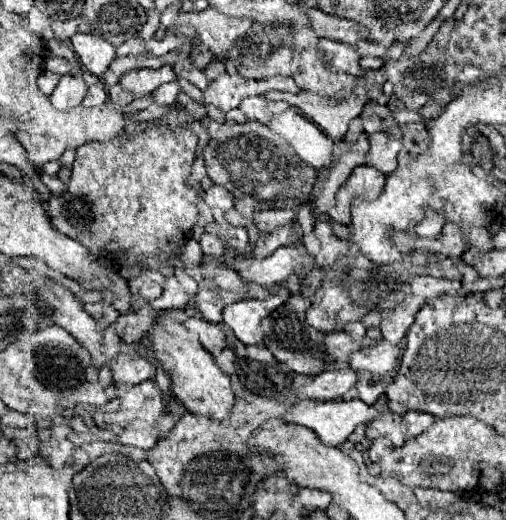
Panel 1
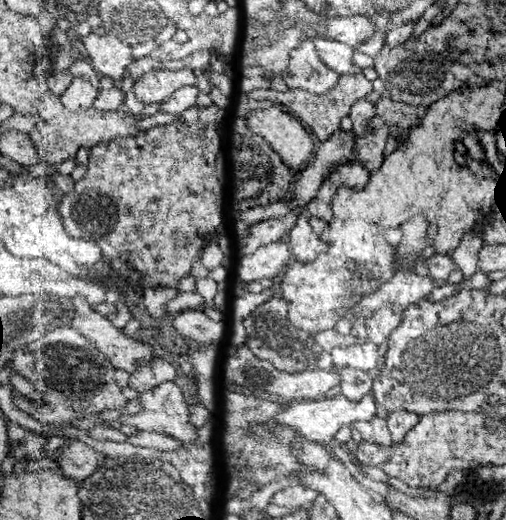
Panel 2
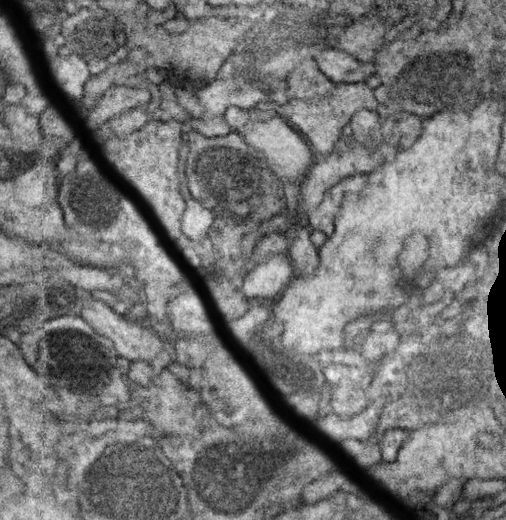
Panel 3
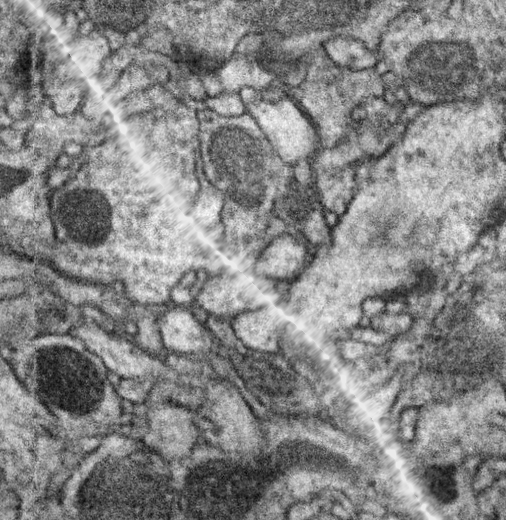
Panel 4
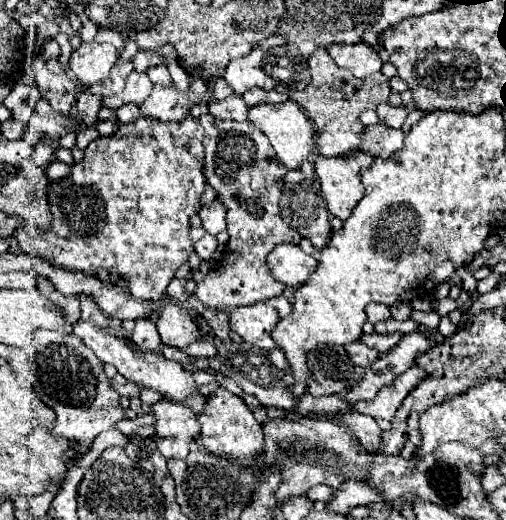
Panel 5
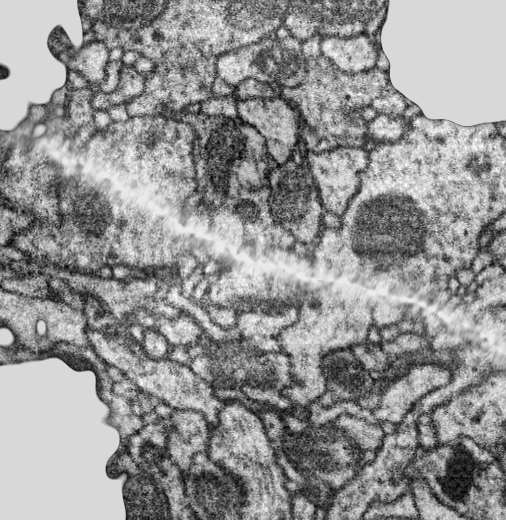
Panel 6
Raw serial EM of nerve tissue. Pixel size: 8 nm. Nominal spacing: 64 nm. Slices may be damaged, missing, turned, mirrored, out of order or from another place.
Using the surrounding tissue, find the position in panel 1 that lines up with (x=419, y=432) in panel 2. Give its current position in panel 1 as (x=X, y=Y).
(x=431, y=433)

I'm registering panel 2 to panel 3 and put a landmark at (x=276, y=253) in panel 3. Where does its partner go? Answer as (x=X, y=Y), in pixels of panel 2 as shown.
(x=274, y=237)

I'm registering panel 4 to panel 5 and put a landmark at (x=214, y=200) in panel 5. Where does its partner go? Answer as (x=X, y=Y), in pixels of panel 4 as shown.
(x=209, y=195)

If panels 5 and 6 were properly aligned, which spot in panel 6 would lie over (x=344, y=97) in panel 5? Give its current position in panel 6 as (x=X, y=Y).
(x=336, y=93)

